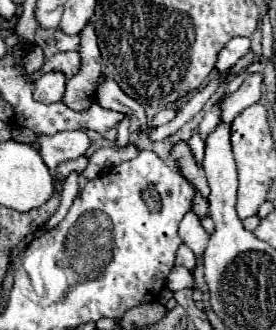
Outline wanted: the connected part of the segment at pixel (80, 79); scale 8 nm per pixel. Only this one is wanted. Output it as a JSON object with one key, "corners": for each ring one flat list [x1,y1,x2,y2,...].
{"corners":[[87,24,87,28,83,28,81,32,79,54,83,56,83,68,79,70,79,74,67,80,67,90,63,96,63,102,75,110,83,110,87,108,87,104,91,104,91,100,95,100,95,86,101,74,101,54,91,24]]}

